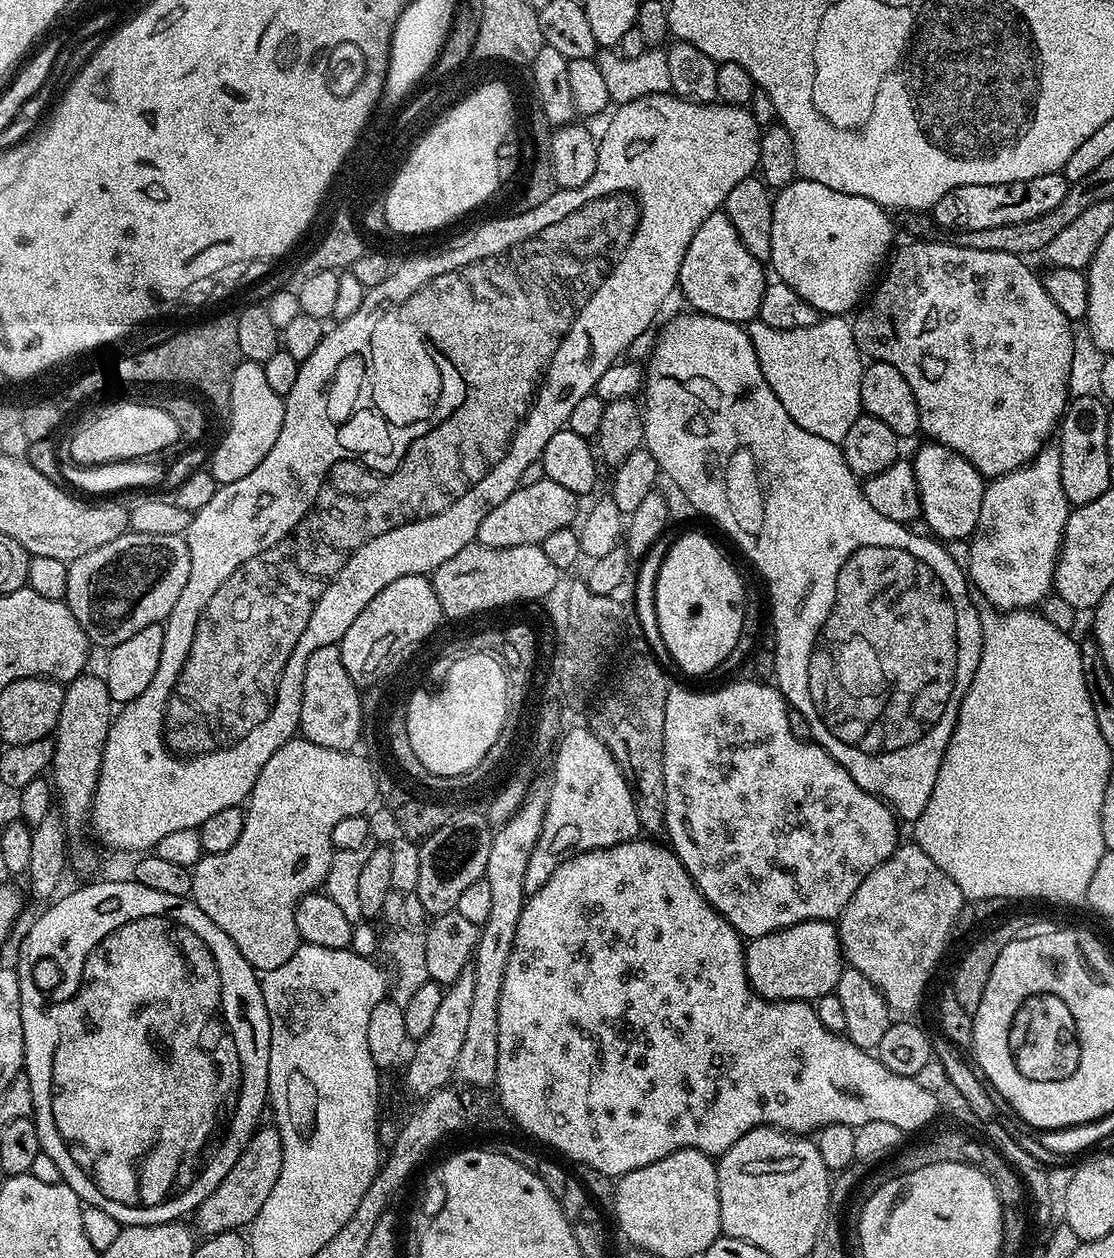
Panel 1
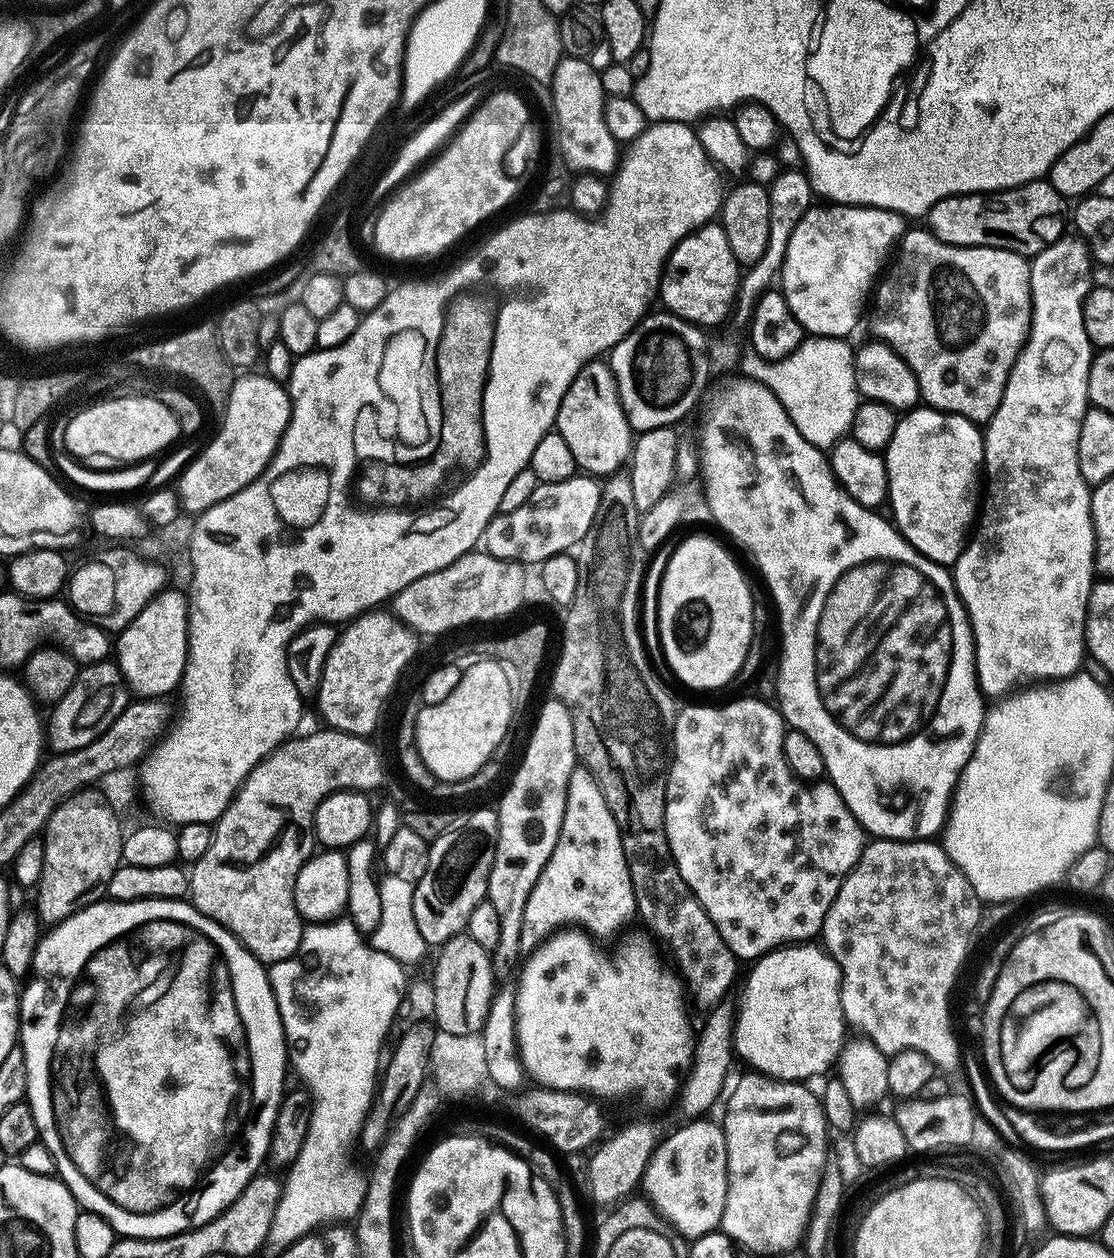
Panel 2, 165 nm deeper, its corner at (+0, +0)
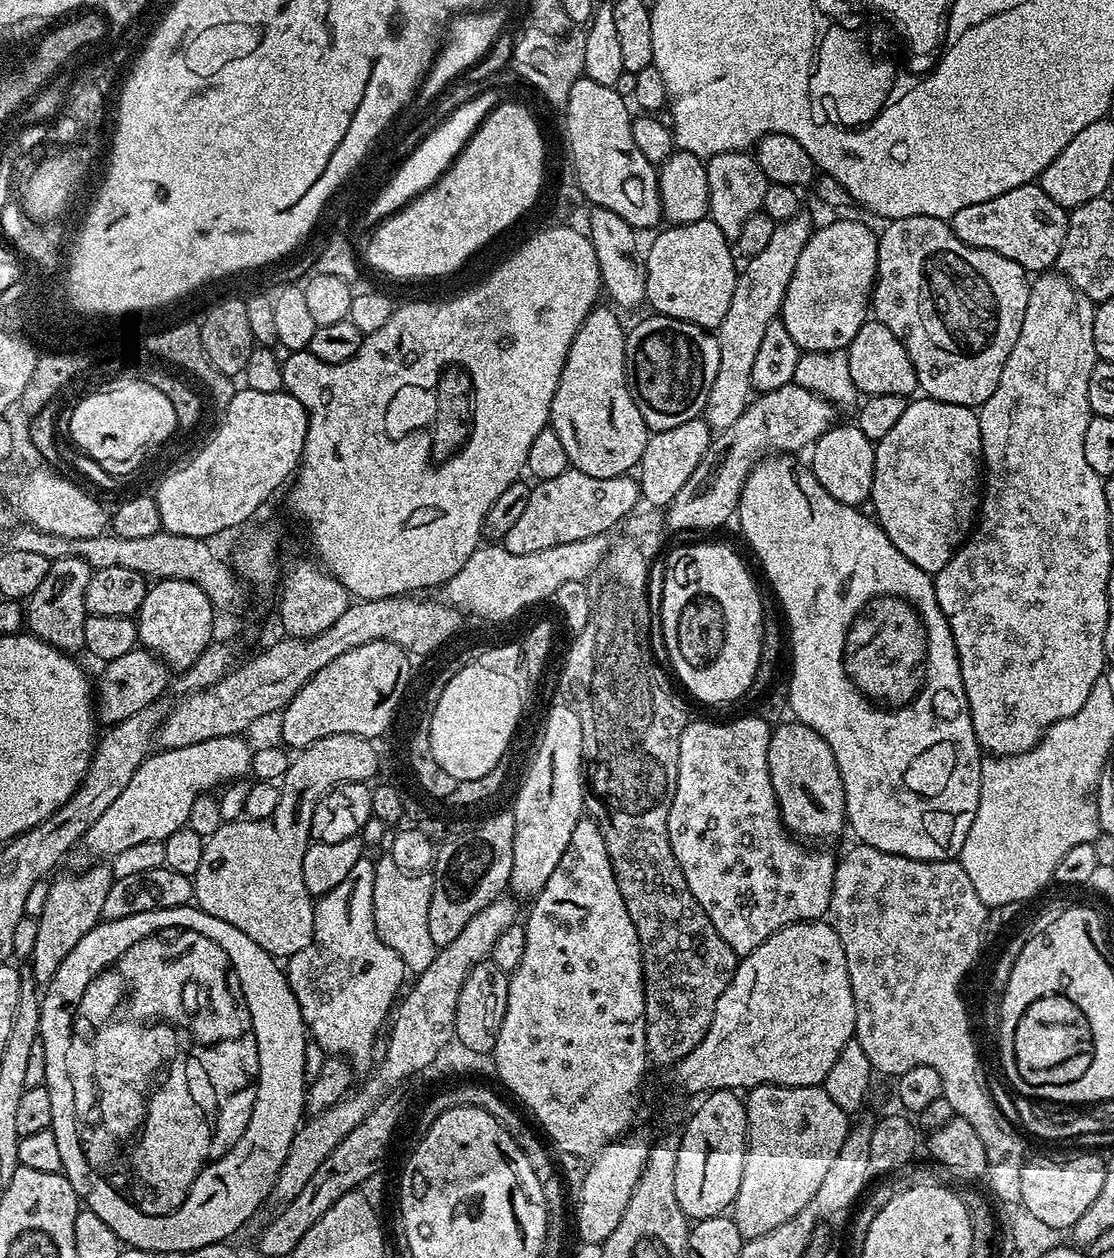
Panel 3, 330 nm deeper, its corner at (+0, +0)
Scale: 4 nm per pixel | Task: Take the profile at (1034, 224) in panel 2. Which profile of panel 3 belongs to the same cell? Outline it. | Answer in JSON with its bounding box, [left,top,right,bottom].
[951,182,1068,274]

